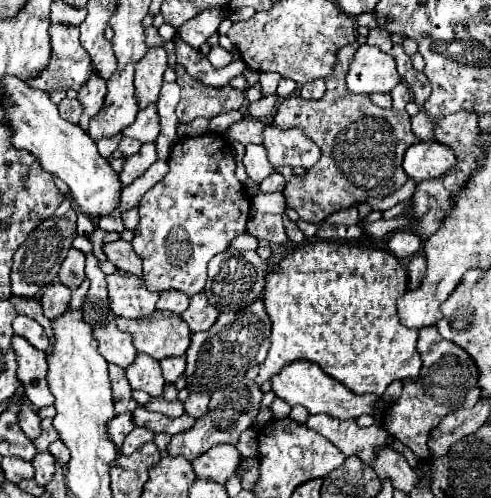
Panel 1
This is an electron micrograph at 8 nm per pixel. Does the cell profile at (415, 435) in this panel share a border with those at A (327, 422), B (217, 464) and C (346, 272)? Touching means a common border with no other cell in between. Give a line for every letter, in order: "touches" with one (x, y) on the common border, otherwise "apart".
A: touches (385, 429)
B: apart
C: touches (419, 358)

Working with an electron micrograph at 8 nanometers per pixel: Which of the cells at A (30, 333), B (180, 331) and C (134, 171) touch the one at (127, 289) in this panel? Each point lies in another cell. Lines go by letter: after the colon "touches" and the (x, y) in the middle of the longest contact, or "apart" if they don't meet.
A: apart
B: touches (135, 318)
C: apart

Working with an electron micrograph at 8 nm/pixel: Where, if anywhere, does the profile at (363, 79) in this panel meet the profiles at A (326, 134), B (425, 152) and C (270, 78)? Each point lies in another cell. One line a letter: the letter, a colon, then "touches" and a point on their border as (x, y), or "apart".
A: touches (346, 74)
B: apart
C: apart

